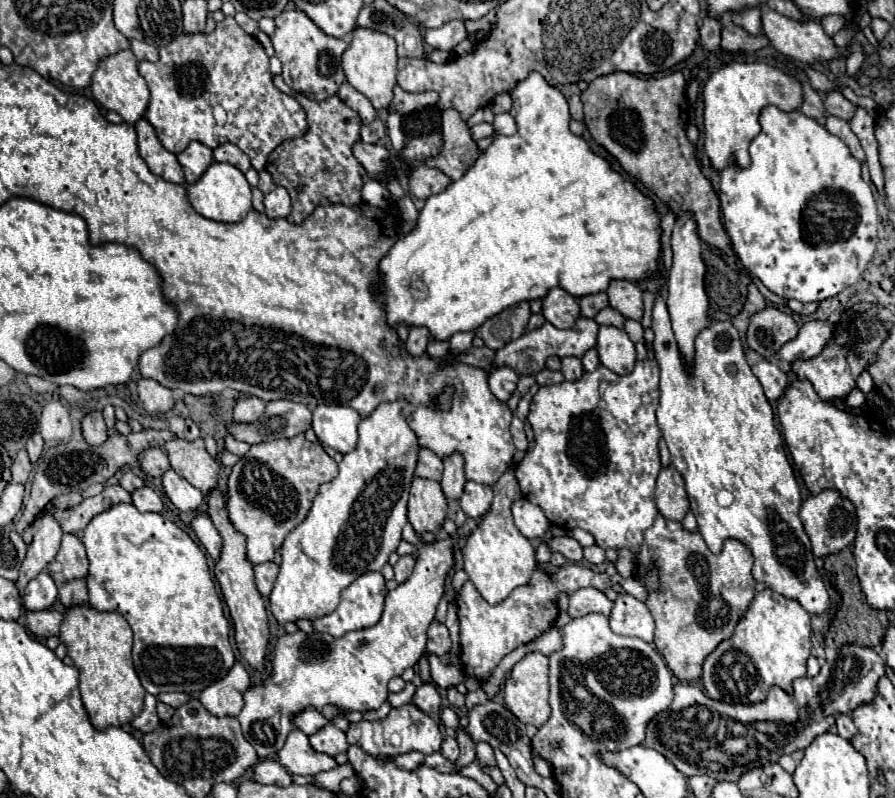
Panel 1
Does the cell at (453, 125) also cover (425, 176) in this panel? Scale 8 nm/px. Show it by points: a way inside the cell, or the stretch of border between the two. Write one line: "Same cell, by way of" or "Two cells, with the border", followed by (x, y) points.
Two cells, with the border (421, 162), (421, 164), (426, 164), (428, 167), (441, 169), (446, 175), (448, 175), (448, 177), (451, 177), (453, 180)

